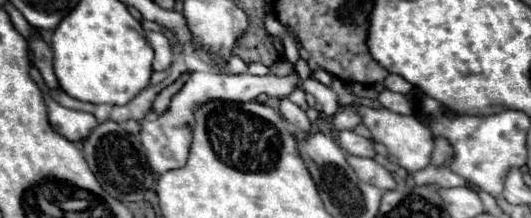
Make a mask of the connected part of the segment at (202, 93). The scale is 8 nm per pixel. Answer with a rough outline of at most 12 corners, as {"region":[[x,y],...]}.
{"region":[[191,73],[165,113],[139,121],[159,175],[187,163],[191,125],[207,101],[287,97],[295,73]]}

